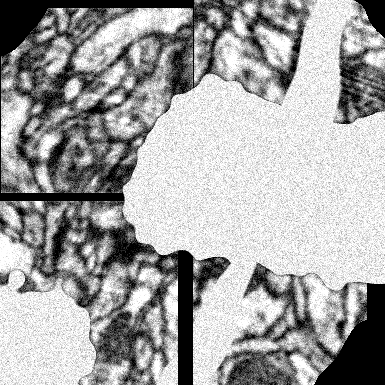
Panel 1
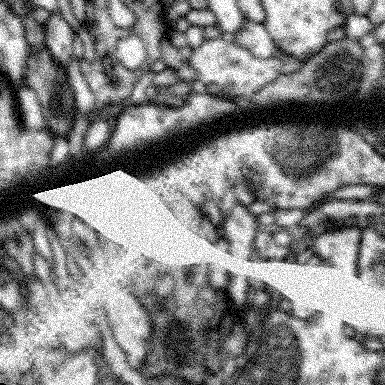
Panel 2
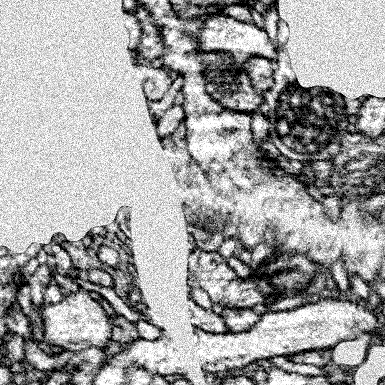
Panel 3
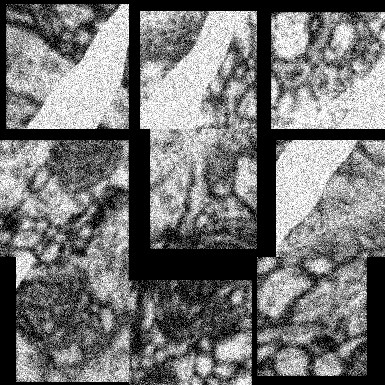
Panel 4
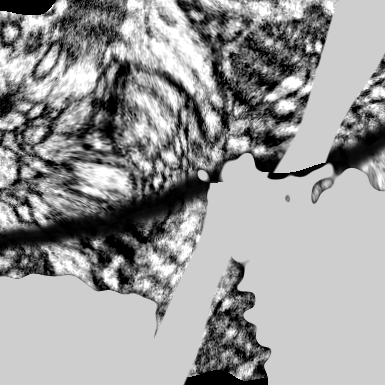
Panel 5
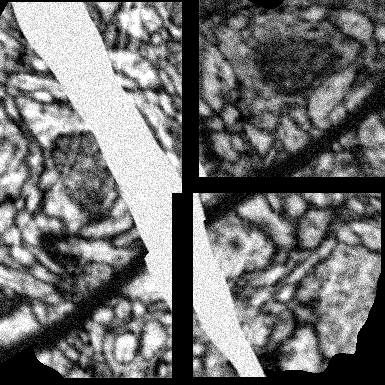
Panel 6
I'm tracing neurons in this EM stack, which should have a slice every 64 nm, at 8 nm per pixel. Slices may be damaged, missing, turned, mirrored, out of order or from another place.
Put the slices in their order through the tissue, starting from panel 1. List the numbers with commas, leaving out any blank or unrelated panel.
1, 3, 5, 4, 2, 6

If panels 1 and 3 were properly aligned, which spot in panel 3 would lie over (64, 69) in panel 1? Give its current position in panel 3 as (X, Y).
(143, 353)

